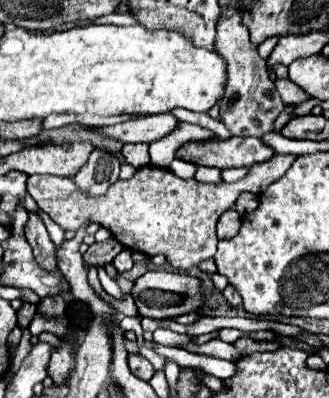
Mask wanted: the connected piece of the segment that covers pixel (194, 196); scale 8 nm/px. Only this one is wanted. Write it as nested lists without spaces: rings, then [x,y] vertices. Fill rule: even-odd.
[[[275,155],[267,163],[259,163],[249,169],[249,175],[237,183],[207,185],[195,178],[181,179],[169,169],[145,165],[137,173],[123,181],[117,179],[103,197],[83,195],[71,179],[57,175],[31,175],[27,179],[27,191],[65,231],[77,231],[85,225],[97,223],[113,233],[113,237],[127,249],[143,251],[149,257],[163,253],[167,263],[175,269],[191,269],[201,261],[211,259],[219,242],[216,235],[217,219],[235,207],[237,197],[243,191],[261,193],[267,183],[277,181],[295,161],[295,155]]]

